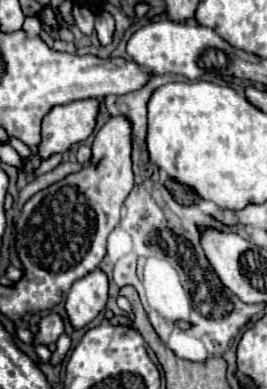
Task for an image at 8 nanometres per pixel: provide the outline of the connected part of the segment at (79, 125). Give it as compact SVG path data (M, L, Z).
M76 100L54 106L42 120L42 142L38 154L42 160L54 152L66 152L70 146L84 142L96 126L100 100Z

